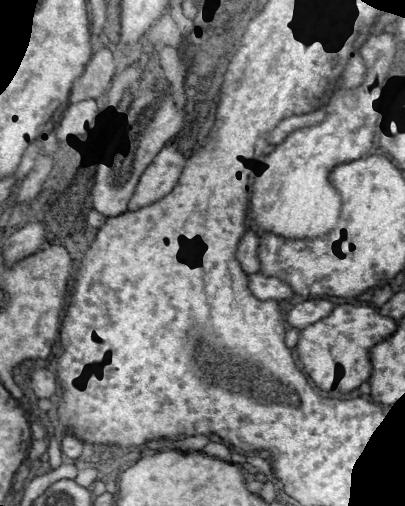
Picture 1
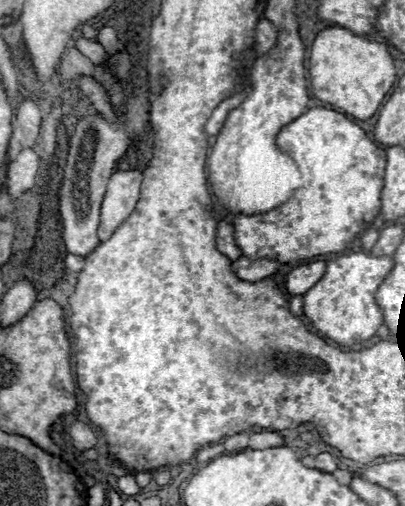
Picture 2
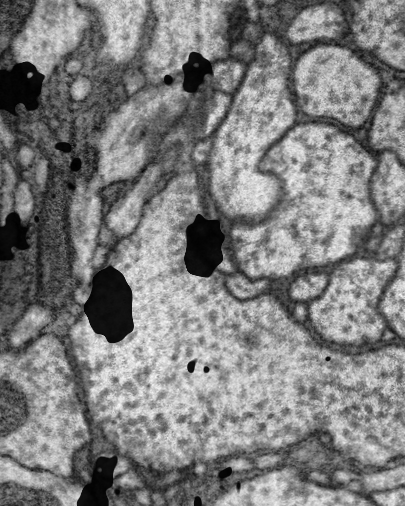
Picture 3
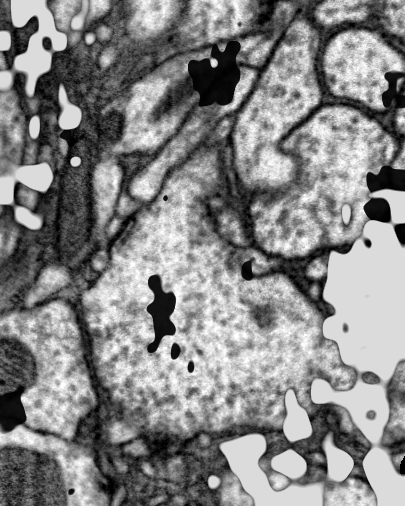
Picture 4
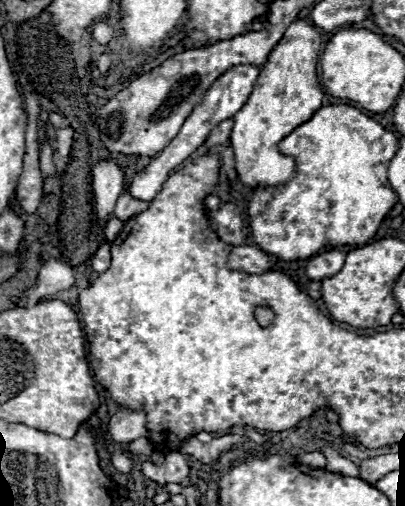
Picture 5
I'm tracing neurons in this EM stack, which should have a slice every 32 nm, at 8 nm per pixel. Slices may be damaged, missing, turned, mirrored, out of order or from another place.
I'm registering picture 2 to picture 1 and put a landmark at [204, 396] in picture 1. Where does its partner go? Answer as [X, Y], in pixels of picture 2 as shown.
[234, 392]

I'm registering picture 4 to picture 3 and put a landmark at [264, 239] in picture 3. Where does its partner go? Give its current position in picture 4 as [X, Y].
[283, 217]

